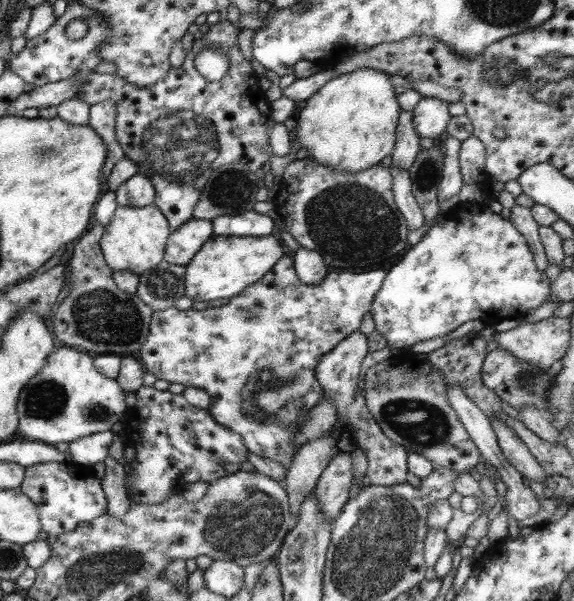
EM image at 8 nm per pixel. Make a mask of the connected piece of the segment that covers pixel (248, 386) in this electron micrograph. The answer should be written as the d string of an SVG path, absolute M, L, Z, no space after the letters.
M284 255L281 259L277 260L277 263L275 263L261 279L247 286L237 295L230 297L226 304L218 307L208 306L202 310L194 310L193 308L177 310L173 305L167 309L152 312L149 323L149 333L147 333L143 345L139 347L135 356L144 367L144 372L151 373L151 375L155 376L155 379L169 383L181 383L181 385L193 386L205 391L212 401L211 404L209 404L208 412L213 416L215 422L240 435L241 439L243 439L244 446L248 451L251 451L251 453L266 456L269 461L280 463L286 468L286 465L291 461L291 457L296 453L295 448L289 448L291 435L299 429L300 423L303 422L303 419L307 415L307 411L313 406L316 406L317 403L319 403L319 399L321 399L321 395L323 395L319 382L315 380L314 373L315 365L319 362L319 357L321 357L323 353L331 351L339 341L344 340L351 332L358 329L363 315L369 311L373 296L379 291L379 286L385 277L385 273L386 271L381 269L381 267L367 270L363 273L332 270L331 272L328 271L327 275L325 275L317 285L305 285L305 283L300 283L297 279L292 259Z

